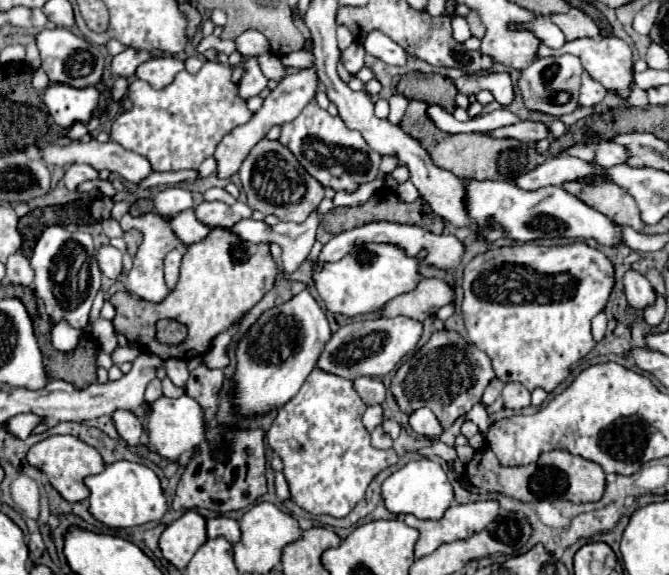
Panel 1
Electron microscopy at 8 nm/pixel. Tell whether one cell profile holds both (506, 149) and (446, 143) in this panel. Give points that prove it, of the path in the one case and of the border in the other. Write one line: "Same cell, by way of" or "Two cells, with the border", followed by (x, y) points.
Same cell, by way of (504, 147), (466, 153)

